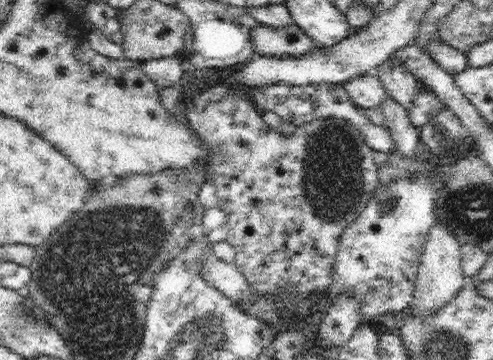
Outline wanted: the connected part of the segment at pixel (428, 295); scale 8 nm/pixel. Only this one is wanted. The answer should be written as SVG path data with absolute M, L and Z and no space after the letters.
M435 223L427 234L424 253L416 274L414 298L408 311L413 315L426 316L434 314L441 306L447 305L447 302L460 292L466 278L461 262L461 245L456 235L446 229L442 223Z

